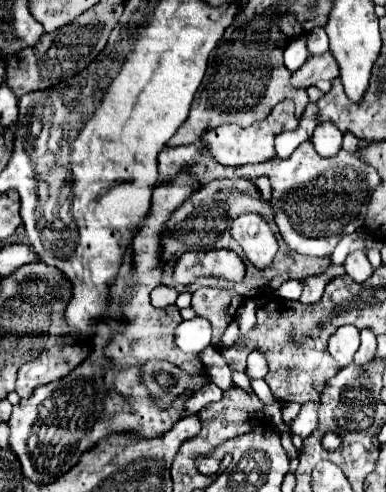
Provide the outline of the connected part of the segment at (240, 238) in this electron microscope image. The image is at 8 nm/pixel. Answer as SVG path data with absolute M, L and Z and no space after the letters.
M241 214L233 220L229 234L241 244L249 262L257 268L271 264L277 252L277 240L271 234L267 222L257 214Z

